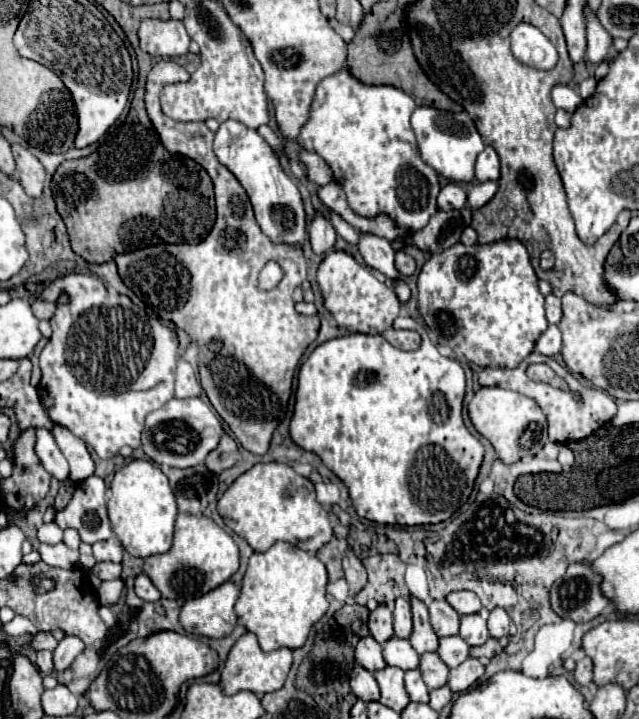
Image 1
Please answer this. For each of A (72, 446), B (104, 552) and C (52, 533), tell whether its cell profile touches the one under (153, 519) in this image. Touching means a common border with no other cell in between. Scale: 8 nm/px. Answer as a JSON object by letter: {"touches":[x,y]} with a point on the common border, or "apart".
{"A":"apart","B":{"touches":[120,542]},"C":"apart"}

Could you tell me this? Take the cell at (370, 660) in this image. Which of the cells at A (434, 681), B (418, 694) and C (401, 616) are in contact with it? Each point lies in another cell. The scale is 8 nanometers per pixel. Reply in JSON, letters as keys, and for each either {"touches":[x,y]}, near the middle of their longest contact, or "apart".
{"A":"apart","B":"apart","C":"apart"}

